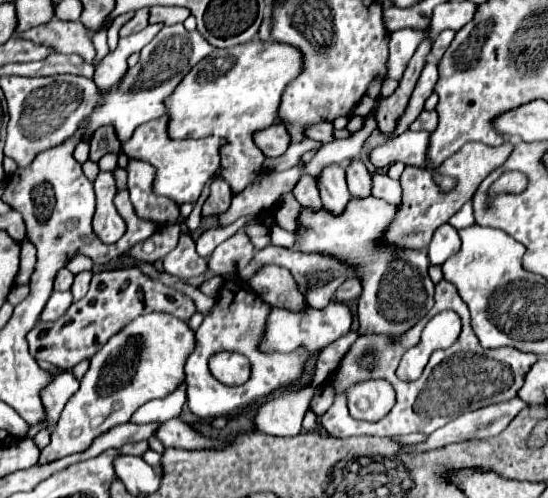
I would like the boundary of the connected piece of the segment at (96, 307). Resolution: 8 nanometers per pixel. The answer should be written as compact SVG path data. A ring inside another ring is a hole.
M115 267L115 269L103 269L93 275L91 287L87 295L81 301L75 301L67 313L61 315L55 323L39 321L29 333L27 343L29 351L35 359L45 359L57 369L73 369L77 363L91 359L113 333L119 333L125 329L133 317L145 315L145 313L169 313L179 317L181 321L189 321L195 313L193 301L183 295L177 289L171 289L151 277L147 277L137 267Z

